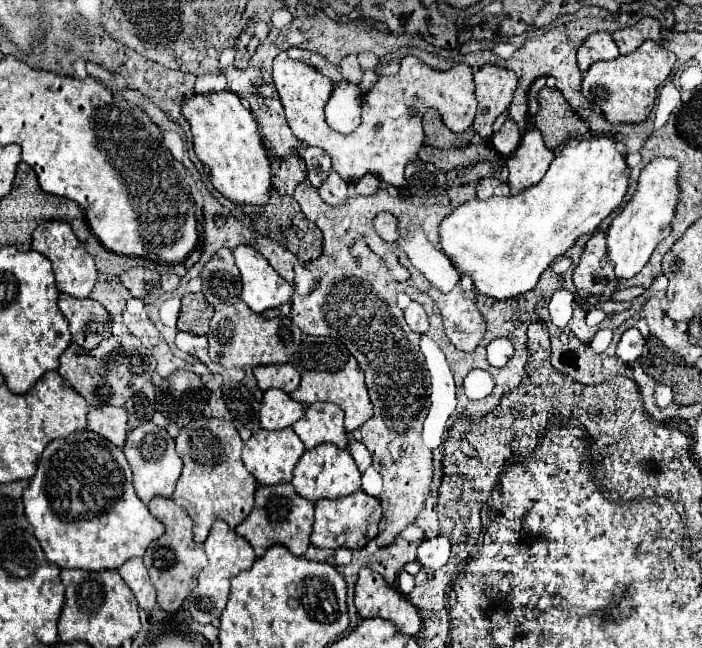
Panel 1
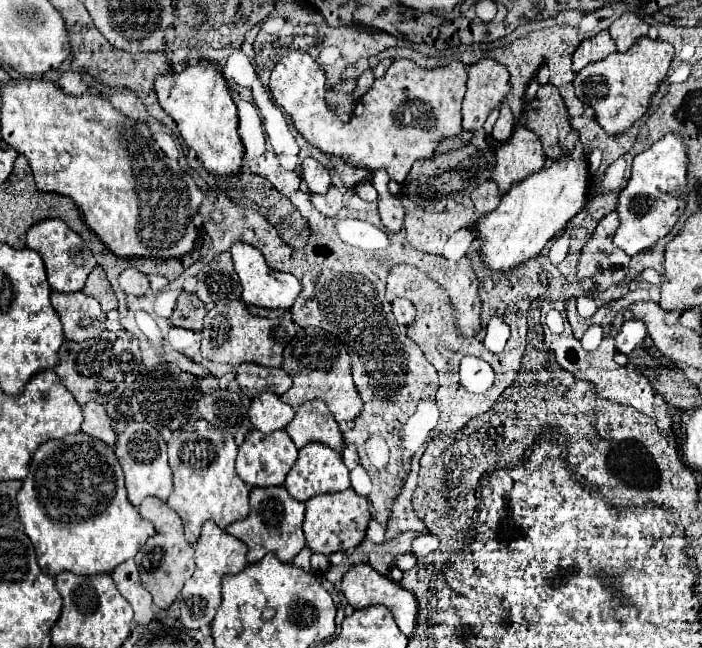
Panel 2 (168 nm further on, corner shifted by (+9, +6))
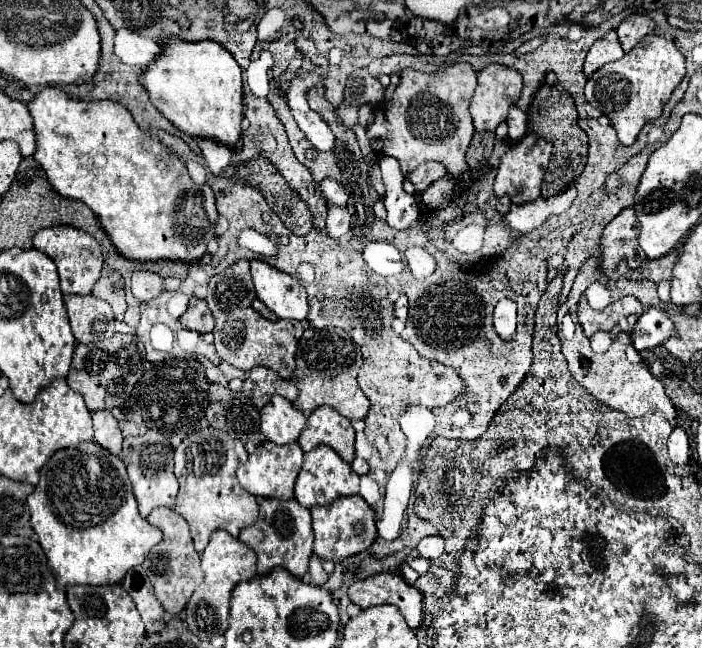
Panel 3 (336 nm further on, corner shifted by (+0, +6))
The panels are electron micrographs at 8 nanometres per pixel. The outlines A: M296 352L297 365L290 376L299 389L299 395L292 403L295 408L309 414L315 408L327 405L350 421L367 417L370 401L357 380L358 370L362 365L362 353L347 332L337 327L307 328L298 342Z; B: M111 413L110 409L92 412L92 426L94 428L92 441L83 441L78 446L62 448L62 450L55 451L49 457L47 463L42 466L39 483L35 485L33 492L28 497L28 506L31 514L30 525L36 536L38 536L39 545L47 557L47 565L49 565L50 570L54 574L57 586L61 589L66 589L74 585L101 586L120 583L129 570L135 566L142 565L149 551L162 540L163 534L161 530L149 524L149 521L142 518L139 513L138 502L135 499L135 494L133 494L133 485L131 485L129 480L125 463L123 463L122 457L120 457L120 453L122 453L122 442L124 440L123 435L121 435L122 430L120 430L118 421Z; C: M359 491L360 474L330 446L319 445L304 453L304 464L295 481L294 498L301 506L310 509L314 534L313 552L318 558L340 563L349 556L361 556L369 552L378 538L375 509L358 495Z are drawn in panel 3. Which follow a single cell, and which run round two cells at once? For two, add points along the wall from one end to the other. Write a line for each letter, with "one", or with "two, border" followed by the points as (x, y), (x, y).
A: one
B: two, border (92, 441), (96, 441), (112, 453), (119, 455)
C: two, border (357, 495), (340, 495), (329, 503), (315, 504), (310, 509)

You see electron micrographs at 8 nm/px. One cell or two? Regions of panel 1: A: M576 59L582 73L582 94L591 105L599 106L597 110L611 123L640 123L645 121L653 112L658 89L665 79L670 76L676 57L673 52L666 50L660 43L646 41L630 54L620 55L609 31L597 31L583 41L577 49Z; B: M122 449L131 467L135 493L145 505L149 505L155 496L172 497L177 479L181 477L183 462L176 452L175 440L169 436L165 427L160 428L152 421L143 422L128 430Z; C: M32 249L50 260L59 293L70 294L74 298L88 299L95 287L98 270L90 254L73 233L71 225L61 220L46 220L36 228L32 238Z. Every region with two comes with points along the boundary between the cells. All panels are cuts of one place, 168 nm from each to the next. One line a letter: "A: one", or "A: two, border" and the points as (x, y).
A: two, border (619, 55), (608, 60), (597, 60), (582, 73)
B: one
C: one

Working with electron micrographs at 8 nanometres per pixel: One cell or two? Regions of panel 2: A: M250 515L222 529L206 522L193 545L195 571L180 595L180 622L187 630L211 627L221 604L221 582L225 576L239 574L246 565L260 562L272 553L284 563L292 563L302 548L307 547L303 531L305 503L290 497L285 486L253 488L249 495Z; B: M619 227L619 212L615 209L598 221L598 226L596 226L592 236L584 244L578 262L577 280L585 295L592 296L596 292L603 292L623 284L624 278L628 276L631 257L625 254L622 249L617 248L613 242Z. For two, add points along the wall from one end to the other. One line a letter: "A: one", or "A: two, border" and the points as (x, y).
A: two, border (225, 528), (246, 546), (246, 560), (249, 563)
B: one

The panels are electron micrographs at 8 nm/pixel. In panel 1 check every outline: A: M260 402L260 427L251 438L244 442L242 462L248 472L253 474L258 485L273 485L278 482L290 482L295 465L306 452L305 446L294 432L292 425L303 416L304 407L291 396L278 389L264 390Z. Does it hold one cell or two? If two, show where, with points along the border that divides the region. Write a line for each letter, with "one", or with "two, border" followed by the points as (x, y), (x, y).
A: two, border (260, 427), (266, 429), (291, 427)

